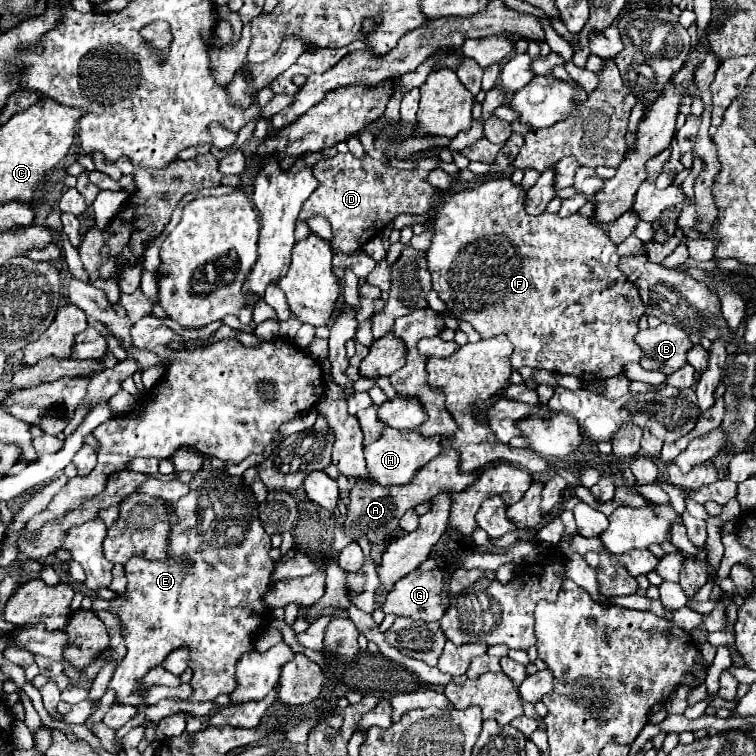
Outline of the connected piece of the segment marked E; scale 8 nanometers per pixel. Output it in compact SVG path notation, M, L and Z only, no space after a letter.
M197 470L189 482L189 494L167 504L177 514L177 524L169 532L169 560L141 560L139 556L127 560L127 602L107 608L121 620L121 634L127 646L127 656L115 668L109 688L117 692L117 698L125 698L133 692L135 680L159 666L173 650L189 648L187 666L193 670L193 694L187 700L207 702L219 694L231 694L237 688L235 666L245 652L253 650L255 638L269 622L269 608L263 596L269 590L269 578L275 566L269 558L271 538L261 526L257 516L259 504L243 476L231 476L223 470Z

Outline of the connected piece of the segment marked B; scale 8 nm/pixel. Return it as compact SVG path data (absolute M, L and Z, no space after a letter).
M659 324L657 328L641 330L635 340L645 352L641 366L645 370L659 370L667 376L687 364L687 352L693 348L689 336L671 324Z

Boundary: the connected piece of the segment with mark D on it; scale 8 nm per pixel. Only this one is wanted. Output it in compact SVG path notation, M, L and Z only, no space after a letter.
M351 152L337 154L335 158L325 158L313 166L313 176L317 178L317 190L307 198L299 214L301 222L313 216L323 216L329 220L333 230L333 250L343 254L353 254L371 236L383 232L395 216L399 214L423 214L439 200L439 192L425 182L427 174L439 164L435 154L415 156L415 170L397 170L375 162L365 154L363 160L355 158Z

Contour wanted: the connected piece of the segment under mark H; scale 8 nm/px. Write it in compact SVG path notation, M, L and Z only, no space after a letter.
M385 428L381 440L373 442L371 446L365 448L365 458L367 458L367 468L371 476L377 480L381 486L405 486L413 480L415 472L421 470L427 462L431 462L435 456L441 454L441 436L435 438L423 438L419 432L401 432L393 428Z

